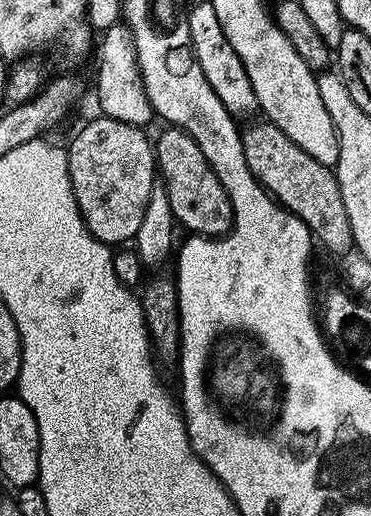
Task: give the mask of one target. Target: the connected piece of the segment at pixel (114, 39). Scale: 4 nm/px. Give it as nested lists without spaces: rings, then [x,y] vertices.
[[[118,24],[116,26],[112,26],[109,30],[104,31],[100,35],[101,43],[96,43],[95,46],[95,54],[97,50],[97,102],[101,105],[100,113],[107,118],[114,118],[115,120],[123,120],[123,124],[131,124],[132,126],[140,126],[142,128],[148,127],[149,121],[154,121],[155,115],[153,112],[153,105],[149,103],[147,100],[147,92],[143,88],[143,80],[141,79],[141,73],[139,72],[139,68],[137,67],[137,53],[135,52],[135,48],[133,47],[133,37],[129,35],[129,28],[124,24]]]

